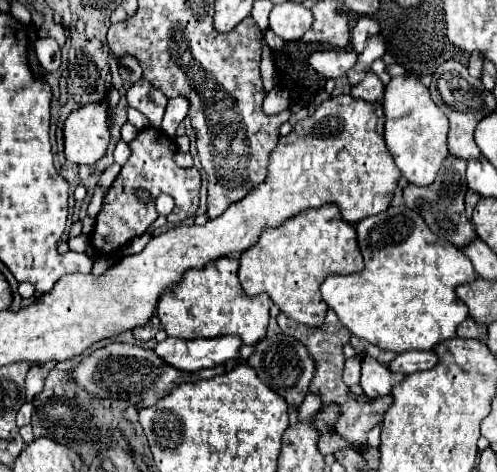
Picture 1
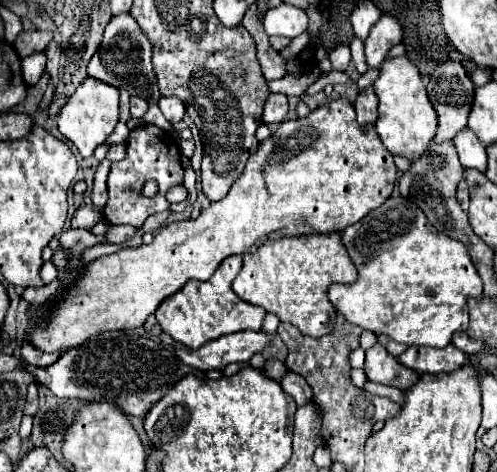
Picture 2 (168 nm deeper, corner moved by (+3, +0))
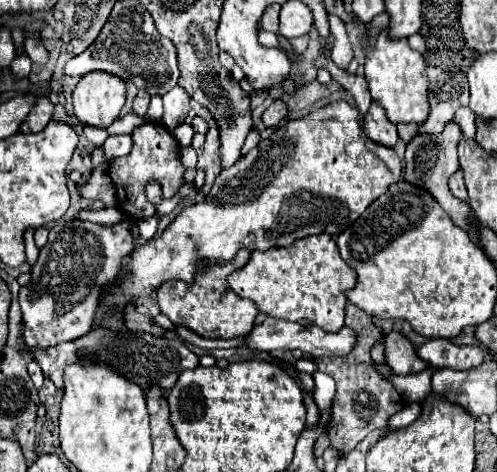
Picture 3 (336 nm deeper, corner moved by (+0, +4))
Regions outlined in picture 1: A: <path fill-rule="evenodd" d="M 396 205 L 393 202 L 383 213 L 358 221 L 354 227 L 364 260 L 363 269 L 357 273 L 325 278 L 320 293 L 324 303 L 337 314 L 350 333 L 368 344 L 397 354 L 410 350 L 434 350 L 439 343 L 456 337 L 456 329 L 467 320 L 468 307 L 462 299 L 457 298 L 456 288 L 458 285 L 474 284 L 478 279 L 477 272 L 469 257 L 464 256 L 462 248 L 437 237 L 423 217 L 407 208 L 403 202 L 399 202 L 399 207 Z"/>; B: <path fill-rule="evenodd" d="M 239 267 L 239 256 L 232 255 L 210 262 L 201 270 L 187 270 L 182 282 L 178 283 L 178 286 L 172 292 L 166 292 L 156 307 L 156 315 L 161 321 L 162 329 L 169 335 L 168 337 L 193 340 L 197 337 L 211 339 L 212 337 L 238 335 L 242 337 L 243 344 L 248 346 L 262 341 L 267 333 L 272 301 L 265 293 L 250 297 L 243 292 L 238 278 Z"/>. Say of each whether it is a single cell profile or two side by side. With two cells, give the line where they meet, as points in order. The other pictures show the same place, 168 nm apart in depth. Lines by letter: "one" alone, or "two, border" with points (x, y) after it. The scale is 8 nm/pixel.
A: one
B: one

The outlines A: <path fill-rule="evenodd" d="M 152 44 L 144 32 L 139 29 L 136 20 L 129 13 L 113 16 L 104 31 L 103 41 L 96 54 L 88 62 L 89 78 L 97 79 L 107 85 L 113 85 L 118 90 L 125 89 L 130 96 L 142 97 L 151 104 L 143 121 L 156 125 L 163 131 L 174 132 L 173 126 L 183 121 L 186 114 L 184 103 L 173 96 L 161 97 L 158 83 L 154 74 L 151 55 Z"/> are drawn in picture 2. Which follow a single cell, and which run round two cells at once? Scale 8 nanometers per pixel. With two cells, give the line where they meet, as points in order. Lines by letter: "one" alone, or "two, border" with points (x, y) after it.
A: two, border (161, 97), (157, 101), (158, 110), (173, 125)

